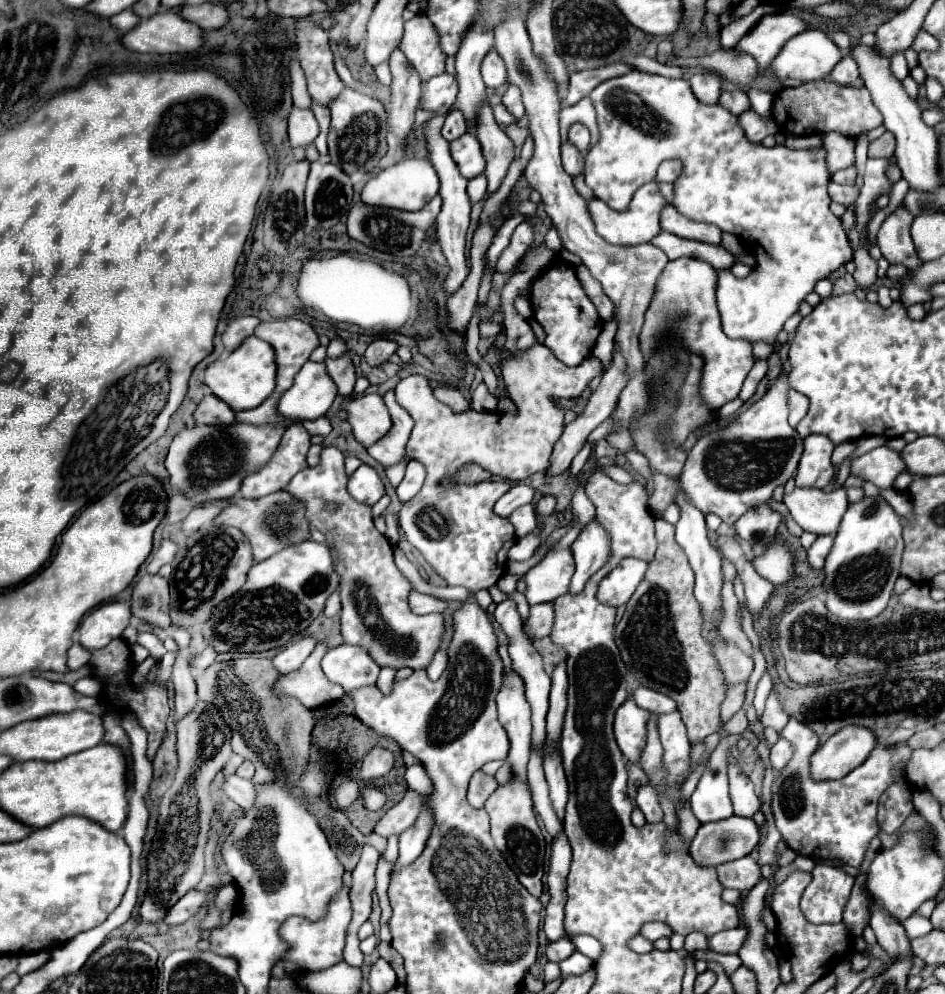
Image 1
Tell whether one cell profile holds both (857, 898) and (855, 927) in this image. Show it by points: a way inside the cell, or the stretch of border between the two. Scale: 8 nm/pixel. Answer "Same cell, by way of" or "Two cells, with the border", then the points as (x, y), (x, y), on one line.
Same cell, by way of (860, 915)

